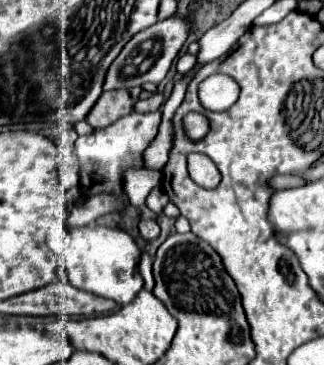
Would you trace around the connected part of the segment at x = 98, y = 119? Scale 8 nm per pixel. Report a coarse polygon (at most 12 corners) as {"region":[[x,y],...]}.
{"region":[[104,91],[86,123],[102,129],[128,113],[128,91]]}

